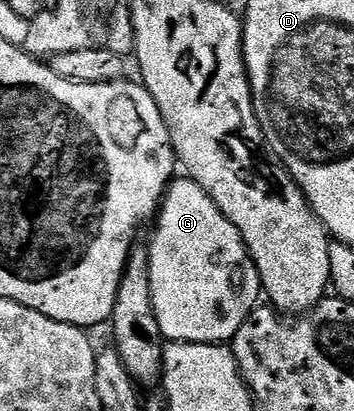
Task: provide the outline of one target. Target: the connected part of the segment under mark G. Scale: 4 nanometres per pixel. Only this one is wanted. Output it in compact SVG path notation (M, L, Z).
M189 177L171 182L160 204L157 223L154 240L148 243L150 292L163 340L229 344L264 295L260 273L256 273L236 225Z

